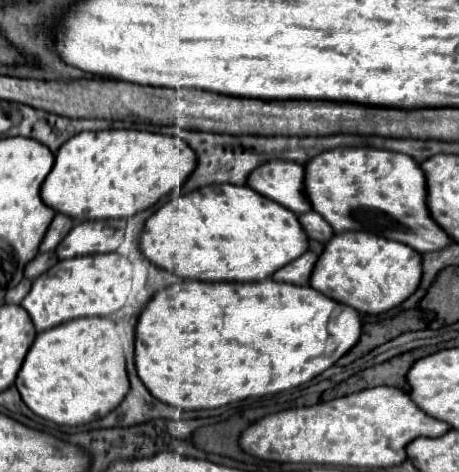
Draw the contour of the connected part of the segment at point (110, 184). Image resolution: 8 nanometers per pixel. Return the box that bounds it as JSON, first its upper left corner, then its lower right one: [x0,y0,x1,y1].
[41,129,195,221]

